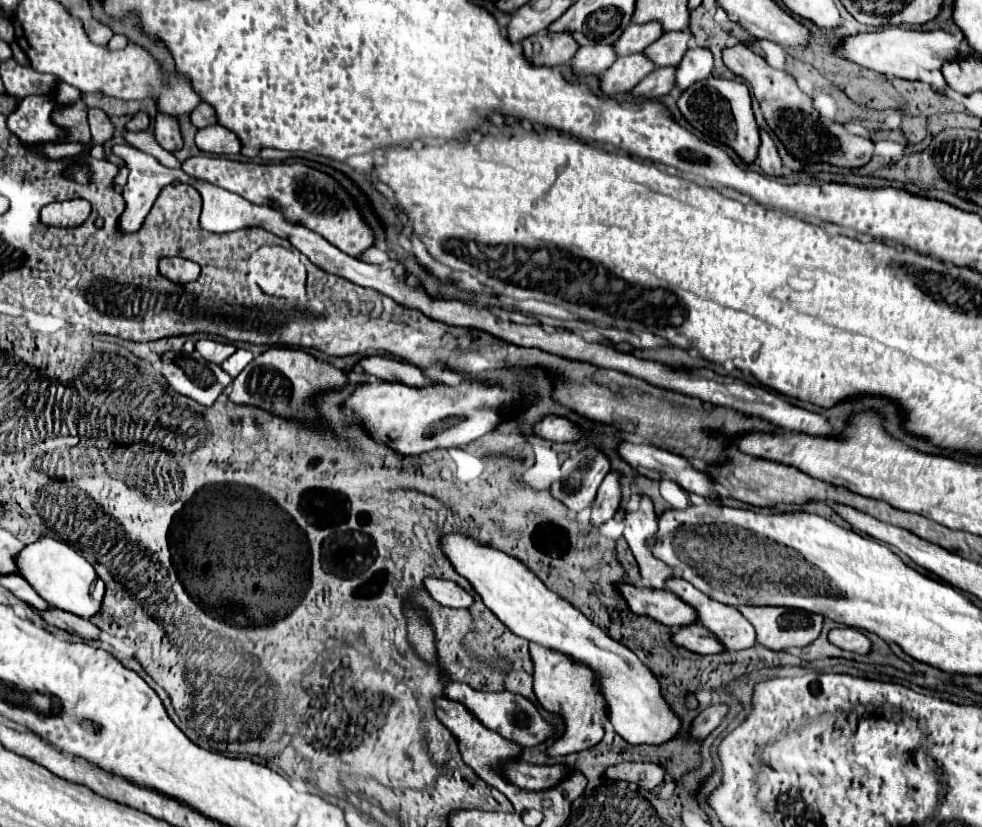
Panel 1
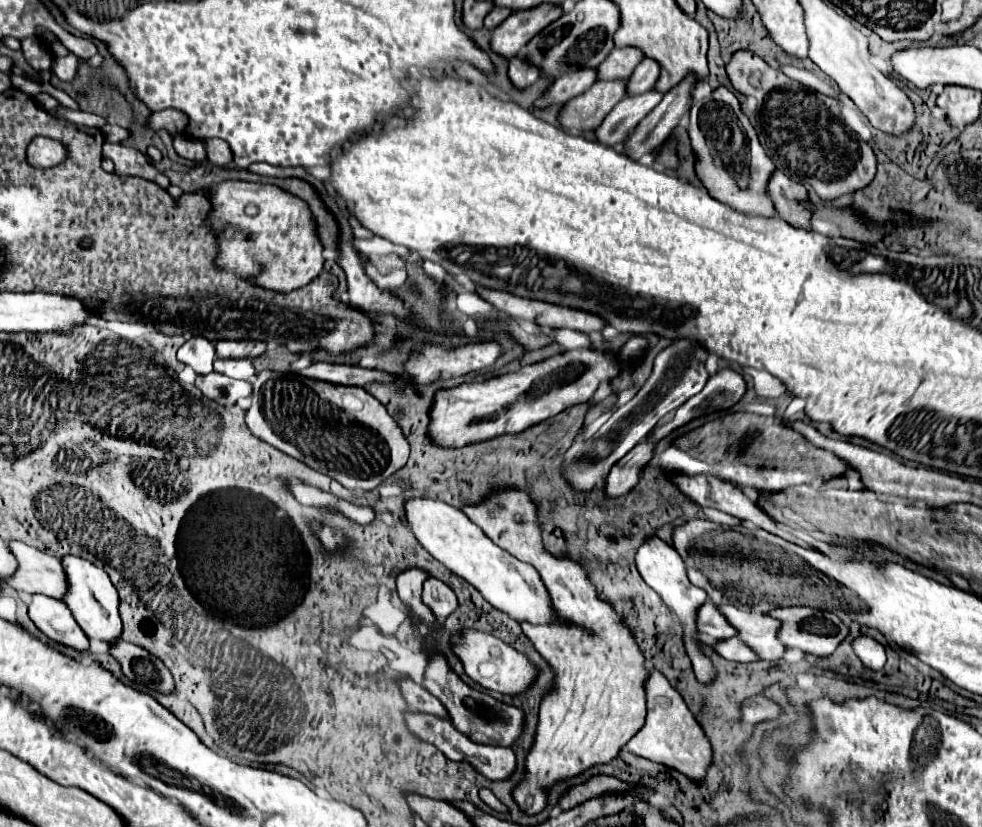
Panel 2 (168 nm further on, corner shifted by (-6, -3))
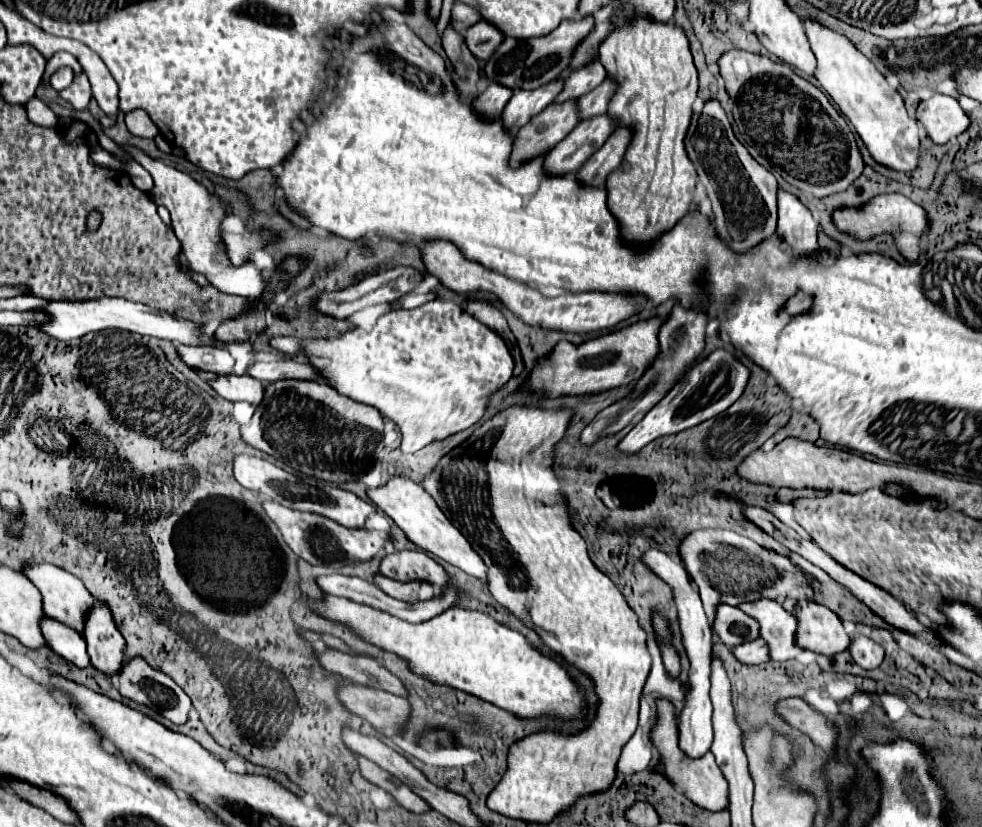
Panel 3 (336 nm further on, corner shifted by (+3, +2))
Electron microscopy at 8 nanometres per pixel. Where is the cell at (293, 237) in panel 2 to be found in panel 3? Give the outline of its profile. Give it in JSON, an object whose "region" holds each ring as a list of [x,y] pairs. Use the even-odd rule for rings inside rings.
{"region":[[[122,146],[122,150],[126,154],[130,154],[138,164],[142,164],[152,180],[154,180],[154,188],[148,192],[148,196],[152,196],[152,202],[156,206],[166,206],[170,216],[172,216],[172,226],[174,226],[174,234],[176,238],[182,242],[184,254],[190,260],[192,268],[206,274],[208,280],[212,282],[214,288],[228,292],[228,294],[236,294],[236,296],[244,296],[244,298],[258,298],[264,290],[264,274],[262,270],[256,270],[252,262],[246,262],[244,266],[232,266],[228,262],[228,256],[224,254],[222,242],[220,242],[220,218],[224,216],[224,208],[220,206],[218,198],[208,194],[208,190],[204,186],[200,186],[198,182],[194,182],[188,174],[150,158],[144,150],[136,148],[136,146]]]}

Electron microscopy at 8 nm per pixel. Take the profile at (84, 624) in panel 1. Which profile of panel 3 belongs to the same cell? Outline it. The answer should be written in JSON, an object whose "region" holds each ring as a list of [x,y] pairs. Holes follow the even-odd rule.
{"region":[[[134,658],[124,664],[124,668],[118,674],[118,684],[120,684],[120,694],[128,700],[134,700],[136,704],[144,704],[148,708],[156,708],[158,712],[166,712],[170,722],[174,724],[184,724],[188,720],[188,712],[192,708],[190,698],[184,694],[184,690],[168,678],[164,672],[150,668],[142,658]]]}

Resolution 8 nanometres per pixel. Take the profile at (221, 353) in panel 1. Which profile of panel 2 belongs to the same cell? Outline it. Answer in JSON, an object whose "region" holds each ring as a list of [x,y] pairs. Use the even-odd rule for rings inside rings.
{"region":[[[221,341],[215,345],[217,357],[219,359],[237,359],[237,357],[257,357],[265,351],[265,343],[257,343],[257,341]]]}

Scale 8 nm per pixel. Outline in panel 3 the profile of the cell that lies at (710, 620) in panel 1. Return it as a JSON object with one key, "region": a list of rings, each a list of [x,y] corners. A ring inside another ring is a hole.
{"region":[[[774,600],[744,602],[738,606],[760,622],[760,636],[768,642],[772,660],[792,660],[802,650],[796,646],[796,618]]]}

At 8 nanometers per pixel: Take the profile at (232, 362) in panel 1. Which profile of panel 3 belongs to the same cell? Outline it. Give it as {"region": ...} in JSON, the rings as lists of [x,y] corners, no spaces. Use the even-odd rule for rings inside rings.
{"region":[[[178,346],[176,350],[188,368],[214,374],[232,374],[234,358],[224,346]]]}

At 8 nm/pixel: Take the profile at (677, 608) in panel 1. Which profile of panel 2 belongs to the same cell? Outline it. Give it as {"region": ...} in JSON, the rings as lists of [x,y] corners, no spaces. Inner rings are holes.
{"region":[[[709,599],[697,611],[697,631],[709,639],[729,639],[735,635],[735,629]]]}

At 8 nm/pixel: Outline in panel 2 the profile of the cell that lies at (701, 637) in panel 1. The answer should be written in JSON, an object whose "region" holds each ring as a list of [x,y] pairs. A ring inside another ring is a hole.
{"region":[[[737,637],[717,641],[717,643],[713,645],[713,649],[715,649],[721,657],[725,657],[725,659],[729,659],[729,661],[749,663],[749,661],[757,661],[757,659],[759,659],[745,643],[743,643],[741,639],[737,639]]]}

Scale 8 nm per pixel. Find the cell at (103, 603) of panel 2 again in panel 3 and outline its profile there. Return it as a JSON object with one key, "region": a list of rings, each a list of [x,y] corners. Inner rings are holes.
{"region":[[[96,604],[88,612],[84,638],[88,644],[90,664],[106,676],[116,676],[122,668],[122,650],[126,642],[112,620],[108,606]]]}

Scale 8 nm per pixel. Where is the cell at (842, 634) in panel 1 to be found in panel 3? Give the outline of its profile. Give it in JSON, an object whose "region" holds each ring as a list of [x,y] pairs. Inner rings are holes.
{"region":[[[856,634],[852,638],[850,654],[852,654],[852,660],[864,670],[874,670],[884,660],[884,648],[880,644],[876,644],[874,640],[870,640],[868,636],[862,636],[862,634]]]}

